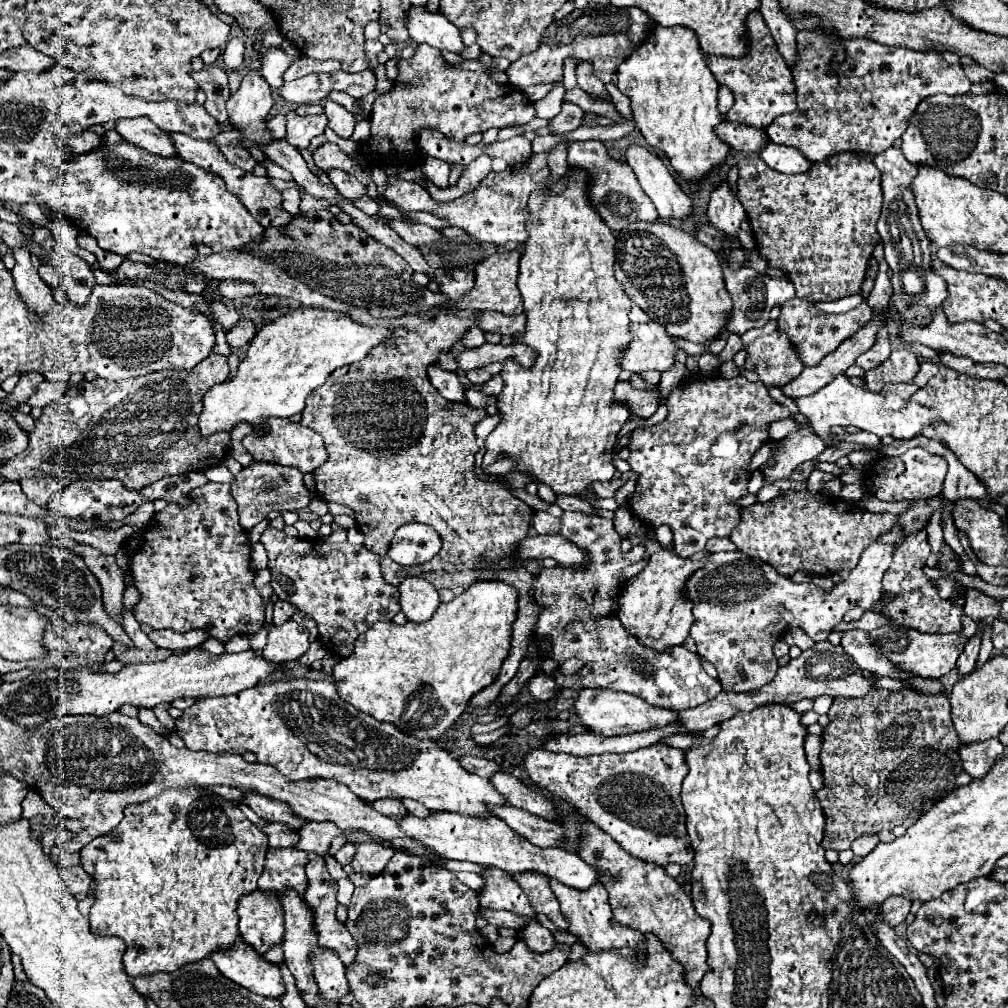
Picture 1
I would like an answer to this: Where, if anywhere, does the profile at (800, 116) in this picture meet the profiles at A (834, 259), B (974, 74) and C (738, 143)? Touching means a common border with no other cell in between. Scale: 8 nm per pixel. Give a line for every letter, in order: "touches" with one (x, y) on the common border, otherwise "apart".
A: touches (845, 151)
B: touches (966, 75)
C: touches (767, 135)

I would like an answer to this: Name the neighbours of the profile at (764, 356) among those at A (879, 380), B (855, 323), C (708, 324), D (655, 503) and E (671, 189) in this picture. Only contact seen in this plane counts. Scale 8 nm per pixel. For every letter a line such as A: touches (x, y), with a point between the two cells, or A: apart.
A: apart
B: touches (792, 347)
C: apart
D: touches (763, 383)
E: apart

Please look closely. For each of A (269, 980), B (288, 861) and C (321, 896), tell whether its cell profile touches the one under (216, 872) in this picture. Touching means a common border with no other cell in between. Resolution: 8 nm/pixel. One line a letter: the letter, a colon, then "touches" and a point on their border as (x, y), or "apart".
A: touches (225, 950)
B: touches (263, 868)
C: apart

